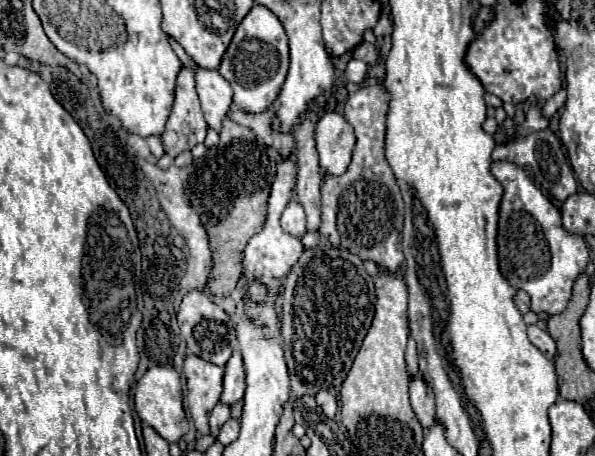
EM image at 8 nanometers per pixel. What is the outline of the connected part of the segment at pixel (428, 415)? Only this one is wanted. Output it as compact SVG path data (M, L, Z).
M414 378L410 382L410 402L412 410L418 416L424 430L430 430L436 422L436 406L434 406L434 394L432 390L422 382L422 378Z

